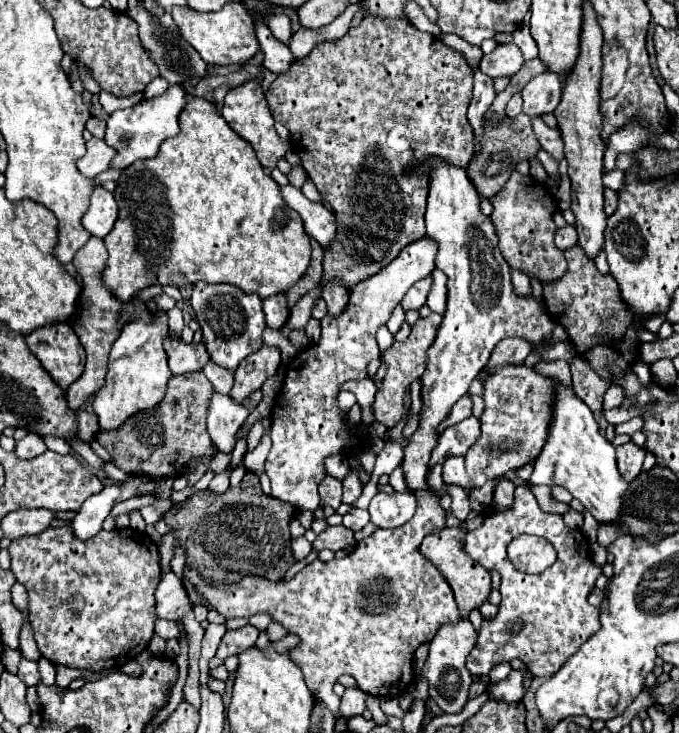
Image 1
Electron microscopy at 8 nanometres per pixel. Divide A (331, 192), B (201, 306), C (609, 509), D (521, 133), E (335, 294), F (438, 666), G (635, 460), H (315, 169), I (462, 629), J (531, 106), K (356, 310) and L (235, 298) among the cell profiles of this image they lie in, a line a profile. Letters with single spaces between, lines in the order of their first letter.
A H
B L
C
D
E
F I
G
J
K

